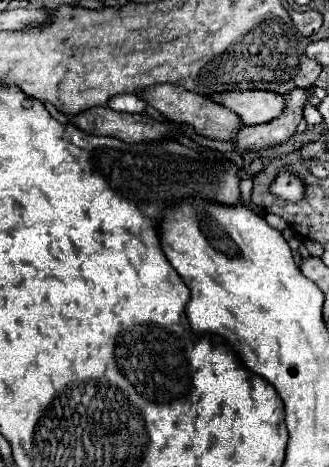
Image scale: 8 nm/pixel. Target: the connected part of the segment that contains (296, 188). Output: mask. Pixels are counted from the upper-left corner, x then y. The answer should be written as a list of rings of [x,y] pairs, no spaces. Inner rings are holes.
[[[280,172],[280,176],[276,178],[278,180],[272,184],[272,192],[286,200],[300,200],[300,196],[304,194],[304,186],[298,176],[292,176],[290,172]]]

